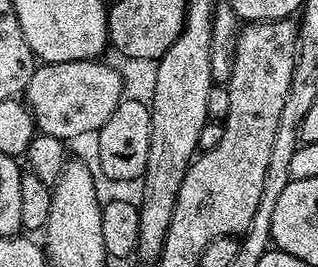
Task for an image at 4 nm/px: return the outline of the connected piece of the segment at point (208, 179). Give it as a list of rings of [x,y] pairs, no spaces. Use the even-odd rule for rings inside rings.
[[[292,18],[270,19],[267,23],[250,23],[240,28],[237,51],[233,54],[233,72],[228,81],[231,93],[231,109],[223,120],[225,132],[215,149],[200,152],[189,164],[175,201],[175,213],[171,213],[171,225],[167,229],[166,244],[182,245],[187,240],[187,231],[201,231],[197,237],[241,237],[251,225],[259,195],[263,190],[271,145],[274,144],[276,126],[287,100],[293,69],[297,63],[298,24]]]

